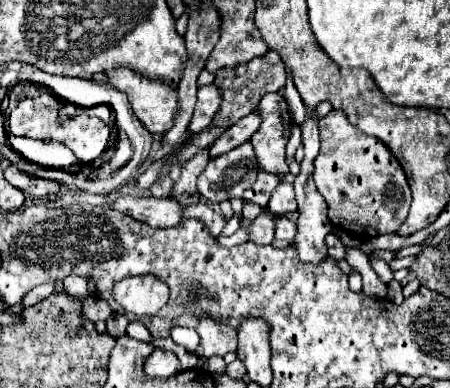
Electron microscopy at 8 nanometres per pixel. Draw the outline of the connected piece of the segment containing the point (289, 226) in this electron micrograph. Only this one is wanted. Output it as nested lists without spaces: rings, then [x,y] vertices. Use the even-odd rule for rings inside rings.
[[[280,218],[276,222],[276,238],[280,240],[286,240],[286,242],[292,242],[296,238],[296,224],[292,220],[286,220],[286,218]]]

